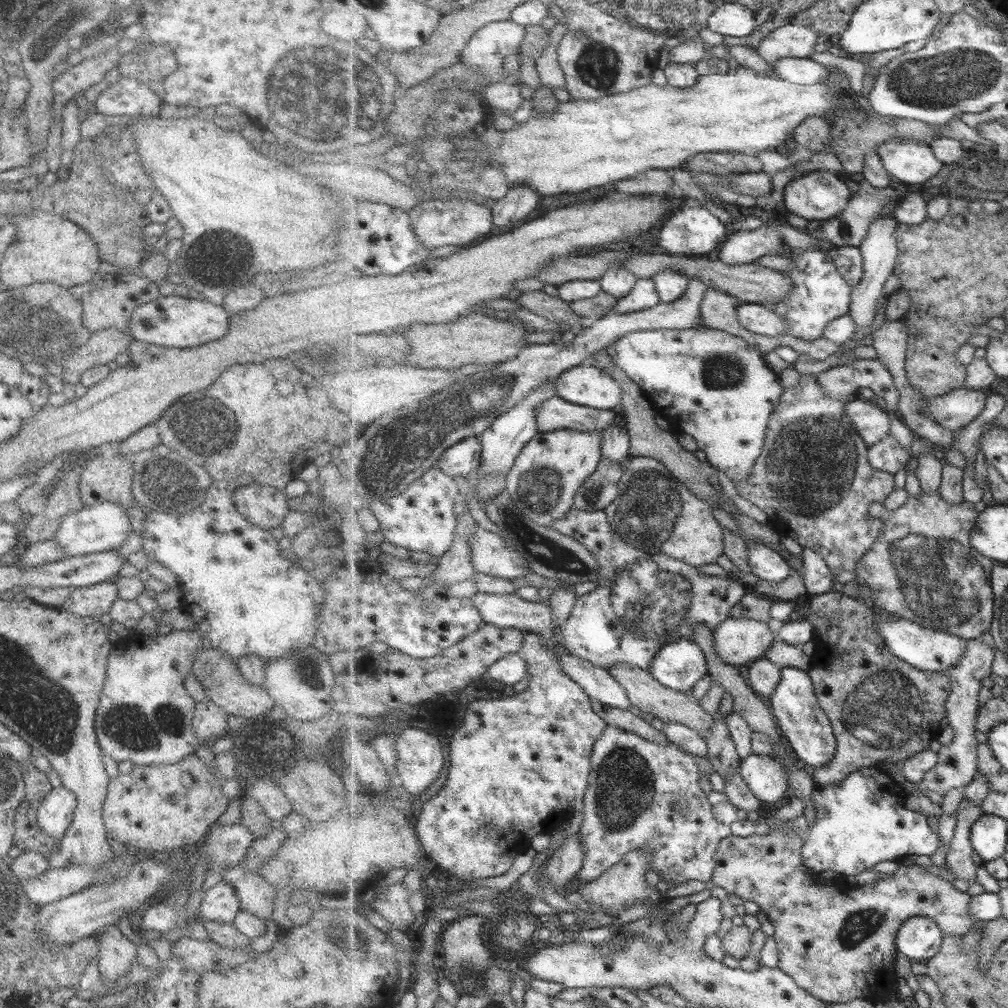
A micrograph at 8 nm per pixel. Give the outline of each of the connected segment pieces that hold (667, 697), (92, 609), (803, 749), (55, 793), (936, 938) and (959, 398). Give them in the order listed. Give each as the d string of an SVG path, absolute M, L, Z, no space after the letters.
M628 664L617 665L610 670L614 678L626 688L633 706L642 712L650 712L656 719L660 719L665 725L681 723L696 730L704 738L708 738L716 727L718 718L709 714L702 707L701 700L694 696L693 692L679 692L661 684L650 671L643 670Z
M115 579L106 580L89 587L75 588L62 608L80 616L101 617L111 609L118 598Z
M789 667L783 670L783 680L771 698L780 730L796 755L815 769L825 768L836 758L839 740L835 726L824 710L816 693L811 674L804 669Z
M54 788L38 808L37 820L40 828L52 840L61 840L68 830L77 808L77 797L66 788Z
M916 916L904 923L900 930L899 952L910 958L911 962L928 962L940 954L945 943L946 933L930 917Z
M962 387L950 394L930 399L926 409L938 423L955 432L966 428L986 410L989 395L983 389Z

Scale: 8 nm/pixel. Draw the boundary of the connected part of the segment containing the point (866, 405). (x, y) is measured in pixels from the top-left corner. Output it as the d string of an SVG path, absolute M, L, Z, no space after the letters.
M854 397L848 403L848 416L856 422L860 434L870 446L874 446L891 435L892 420L888 411L874 401Z

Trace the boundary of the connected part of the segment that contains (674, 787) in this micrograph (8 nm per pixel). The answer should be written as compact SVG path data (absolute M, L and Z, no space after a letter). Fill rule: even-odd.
M610 725L593 756L591 787L580 830L588 858L578 874L580 882L598 880L640 848L654 850L655 872L672 886L690 880L713 880L719 866L720 844L732 836L732 826L715 815L715 806L703 790L702 777L698 759L680 745L672 741L661 745ZM683 800L689 803L686 813L679 810Z

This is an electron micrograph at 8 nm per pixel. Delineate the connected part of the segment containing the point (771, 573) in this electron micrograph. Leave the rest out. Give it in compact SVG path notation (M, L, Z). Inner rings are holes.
M758 543L750 548L750 560L752 560L754 574L764 580L781 583L794 574L792 564L788 562L783 553L766 544Z

